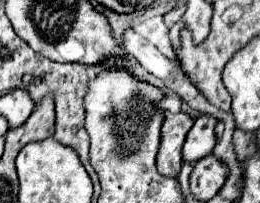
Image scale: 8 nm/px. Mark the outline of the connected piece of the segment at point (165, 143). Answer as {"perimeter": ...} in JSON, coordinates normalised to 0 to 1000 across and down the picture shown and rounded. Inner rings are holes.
{"perimeter":[[[635,552],[635,611],[627,611],[627,690],[612,719],[604,768],[604,828],[627,867],[681,877],[696,847],[704,788],[696,788],[696,729],[719,680],[719,650],[742,621],[742,581],[712,552]]]}

